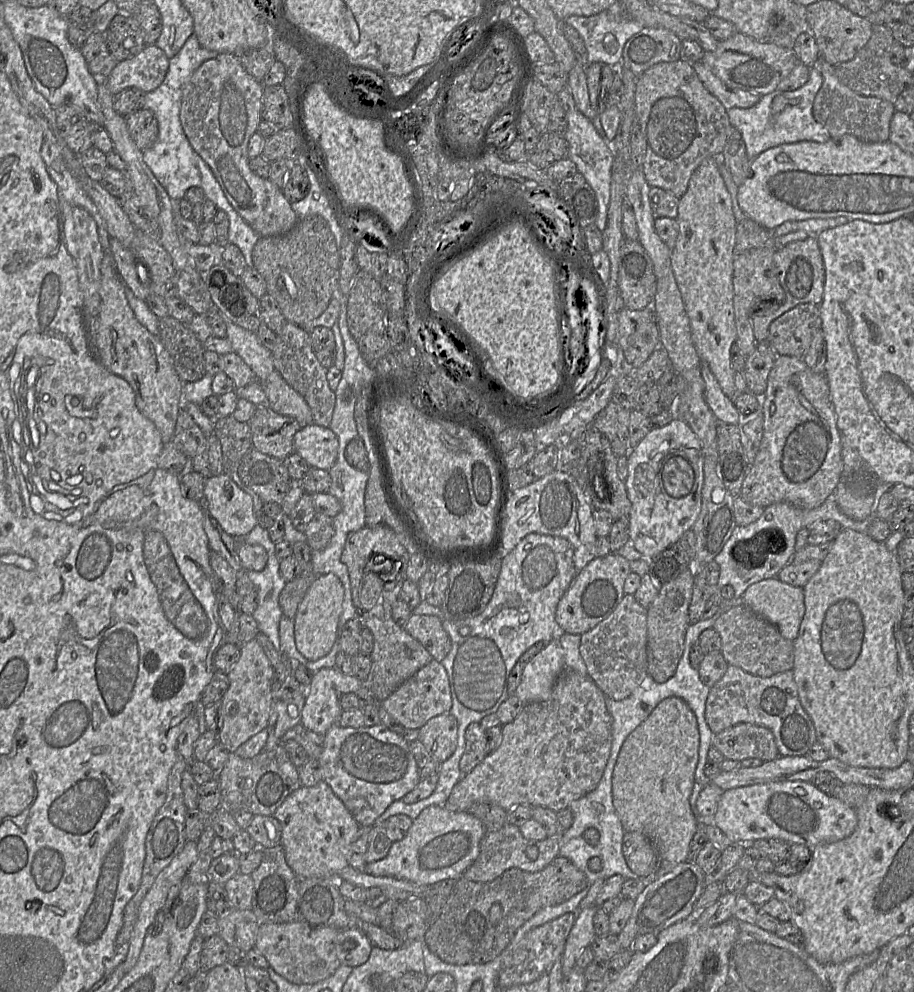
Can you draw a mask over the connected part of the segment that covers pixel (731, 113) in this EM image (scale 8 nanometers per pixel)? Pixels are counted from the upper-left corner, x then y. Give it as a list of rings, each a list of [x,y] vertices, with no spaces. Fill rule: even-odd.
[[[810,67],[809,79],[800,88],[794,91],[774,91],[762,95],[760,100],[751,107],[732,107],[726,109],[732,127],[737,129],[745,143],[746,154],[752,161],[760,153],[769,148],[785,143],[795,143],[800,141],[826,142],[831,136],[827,129],[818,123],[813,117],[814,98],[822,86],[822,75],[817,67]],[[775,97],[784,97],[787,100],[785,108],[773,114],[771,104]]]

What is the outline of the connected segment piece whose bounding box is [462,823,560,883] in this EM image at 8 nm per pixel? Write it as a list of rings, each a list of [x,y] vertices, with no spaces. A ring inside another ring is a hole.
[[[506,823],[501,829],[486,832],[480,841],[480,852],[474,862],[465,870],[462,877],[475,882],[487,883],[499,877],[508,869],[516,868],[525,872],[535,873],[543,870],[559,856],[559,839],[546,838],[541,841],[527,840],[522,835],[519,827]],[[529,846],[538,848],[538,856],[532,861],[526,855]]]

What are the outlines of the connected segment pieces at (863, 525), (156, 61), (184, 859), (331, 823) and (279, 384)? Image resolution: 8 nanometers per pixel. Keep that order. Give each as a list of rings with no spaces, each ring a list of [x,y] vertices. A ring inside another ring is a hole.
[[[829,496],[814,509],[805,509],[787,502],[769,505],[764,508],[763,513],[756,521],[746,526],[736,525],[723,549],[714,558],[720,567],[716,590],[719,592],[722,587],[730,585],[735,591],[733,599],[741,599],[746,589],[752,584],[776,577],[782,568],[792,560],[796,552],[797,533],[803,528],[809,529],[812,525],[825,520],[835,520],[842,529],[852,529],[864,533],[866,533],[870,523],[870,518],[858,521],[847,517],[840,511],[833,496]],[[775,538],[781,538],[781,541],[784,542],[784,548],[779,552],[775,552],[778,548],[771,552],[774,546],[772,539]]]
[[[148,45],[132,58],[118,62],[110,75],[103,80],[112,94],[131,88],[142,93],[155,90],[163,82],[169,59],[162,49]]]
[[[187,841],[182,851],[159,874],[142,900],[138,917],[130,938],[130,946],[123,961],[124,973],[137,963],[148,928],[154,923],[164,906],[170,906],[179,893],[182,880],[198,858],[196,841]]]
[[[325,781],[293,791],[273,817],[281,825],[280,845],[286,862],[297,877],[333,878],[349,866],[349,850],[358,838],[360,825]]]
[[[275,370],[261,385],[267,396],[267,406],[276,413],[297,420],[302,426],[313,423],[311,410],[305,399]]]

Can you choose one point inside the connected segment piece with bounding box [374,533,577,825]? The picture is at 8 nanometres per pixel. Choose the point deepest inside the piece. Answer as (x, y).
(534, 576)

